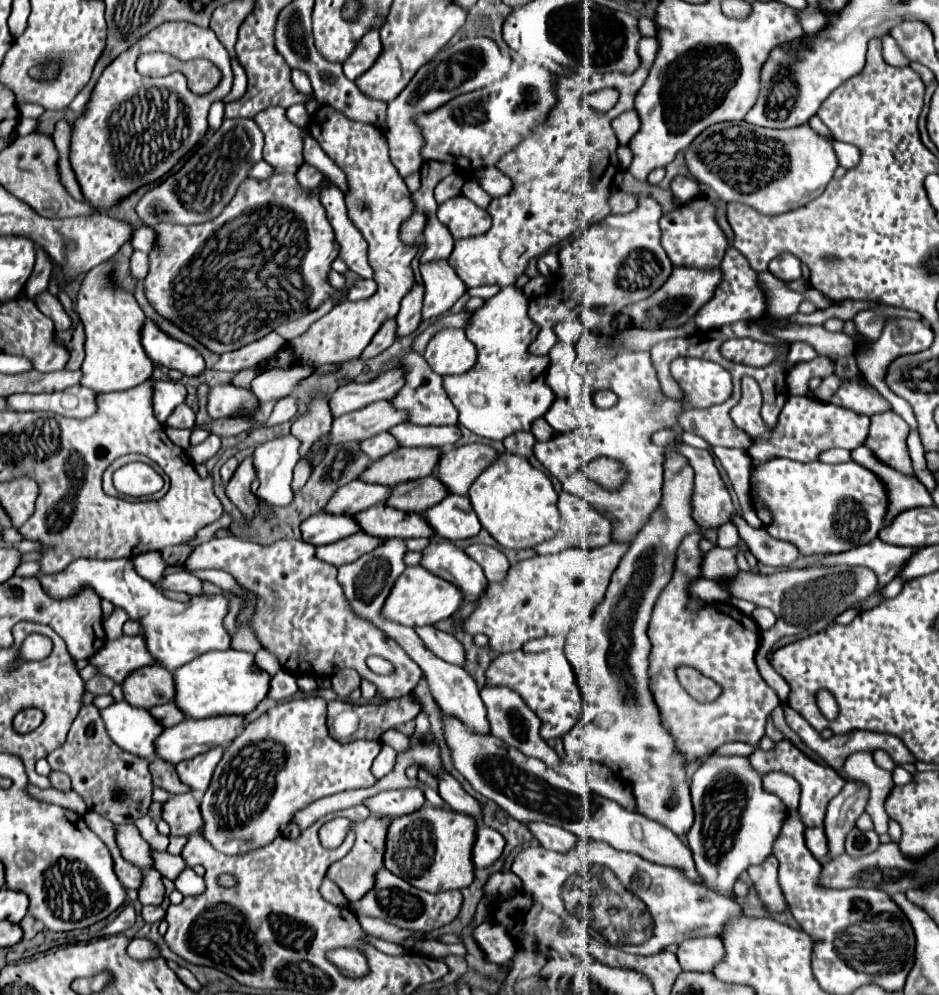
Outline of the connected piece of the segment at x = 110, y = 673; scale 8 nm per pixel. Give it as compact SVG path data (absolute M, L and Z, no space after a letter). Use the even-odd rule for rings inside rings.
M120 636L118 640L106 642L106 646L90 658L90 664L98 668L98 674L104 674L118 684L112 696L114 700L122 700L122 680L136 668L154 664L154 660L148 654L142 636Z

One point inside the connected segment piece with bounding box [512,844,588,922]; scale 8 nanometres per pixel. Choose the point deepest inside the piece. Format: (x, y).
(543, 872)

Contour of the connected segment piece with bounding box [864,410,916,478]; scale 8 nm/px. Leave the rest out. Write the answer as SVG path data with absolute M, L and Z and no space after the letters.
M888 410L884 414L876 414L870 418L870 432L864 446L870 448L872 454L882 464L906 476L916 478L916 472L912 468L912 458L906 446L908 434L910 434L908 424L904 424L904 420L896 416L896 412Z

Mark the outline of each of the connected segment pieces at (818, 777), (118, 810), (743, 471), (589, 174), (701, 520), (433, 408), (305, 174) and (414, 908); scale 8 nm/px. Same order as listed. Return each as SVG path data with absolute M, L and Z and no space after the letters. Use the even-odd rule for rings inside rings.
M780 740L776 742L776 746L770 752L764 752L760 748L756 748L756 752L752 752L752 756L748 756L752 768L756 768L756 772L760 772L762 776L770 774L770 772L786 772L790 776L794 776L800 786L802 786L802 796L800 796L800 818L804 820L804 826L822 826L824 822L824 814L826 814L826 806L828 802L840 792L840 788L846 784L842 778L838 778L838 772L834 772L832 768L818 764L814 760L810 760L804 752L800 752L792 742L788 740Z
M84 704L72 722L66 742L48 754L52 770L66 772L72 780L72 790L78 792L88 810L98 812L114 824L132 824L148 812L152 804L152 776L148 770L150 760L134 756L118 748L106 734L100 712L92 704Z
M714 448L714 454L716 458L720 460L722 468L726 470L728 478L730 478L730 484L740 500L740 508L742 508L742 518L754 526L754 528L760 528L762 526L762 520L758 518L756 510L754 510L754 504L752 504L752 496L750 496L750 484L748 484L748 478L750 478L750 456L744 452L744 450L736 450L736 448Z
M642 66L628 74L628 78L622 72L592 76L556 74L556 104L546 120L496 162L496 168L512 180L512 190L506 196L492 198L488 204L492 228L480 236L454 242L448 262L468 288L514 284L528 260L544 254L578 228L594 222L594 216L608 200L614 174L618 172L616 149L619 142L610 122L634 108L634 96L644 86L647 76L648 70ZM602 88L616 88L620 98L610 112L596 114L586 104L586 96Z
M692 446L680 448L680 452L690 460L694 472L696 472L696 490L692 496L692 518L702 528L722 526L730 520L730 514L734 512L730 494L714 466L714 460L710 452Z
M408 352L400 358L400 364L392 368L408 368L408 380L404 380L404 388L396 392L392 398L394 408L404 408L408 412L408 422L420 424L420 426L442 426L442 424L458 424L458 412L454 404L450 402L448 394L442 388L442 378L424 364L424 356L418 352Z
M303 163L297 171L296 177L303 188L311 190L320 184L320 180L322 180L322 172L309 164Z
M380 870L376 874L376 886L350 908L358 916L380 918L398 928L416 930L416 932L432 932L458 918L460 908L462 908L462 894L460 894L460 890L438 892L438 894L422 892L422 890L416 890L414 886L410 886L408 882L404 882L400 876L396 876L388 870Z

